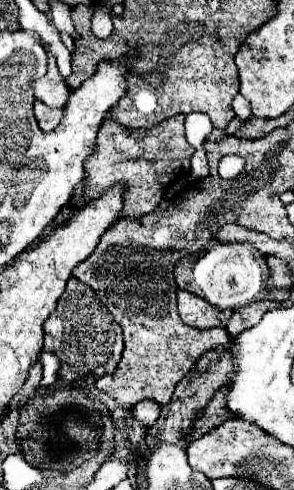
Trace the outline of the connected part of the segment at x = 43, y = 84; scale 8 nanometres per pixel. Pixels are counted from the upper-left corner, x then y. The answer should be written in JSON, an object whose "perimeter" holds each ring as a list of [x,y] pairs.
{"perimeter":[[[46,49],[46,53],[48,53],[48,73],[34,83],[34,95],[36,95],[36,99],[44,101],[46,105],[64,107],[68,101],[70,89],[58,71],[56,57],[48,49]]]}

